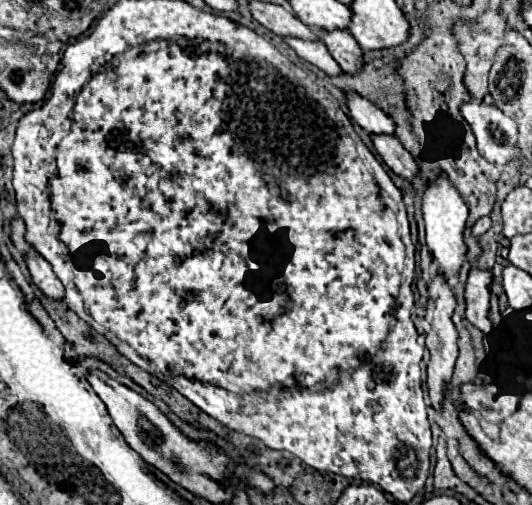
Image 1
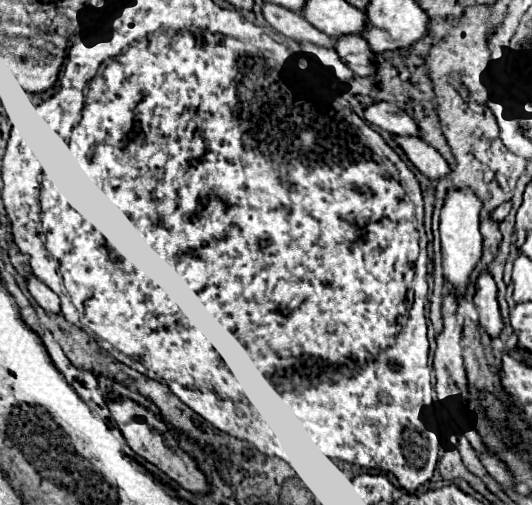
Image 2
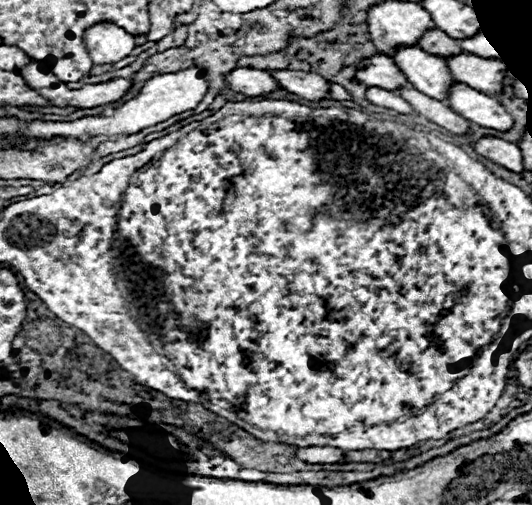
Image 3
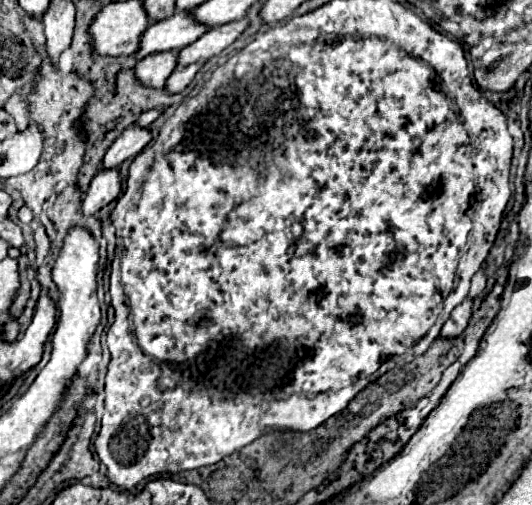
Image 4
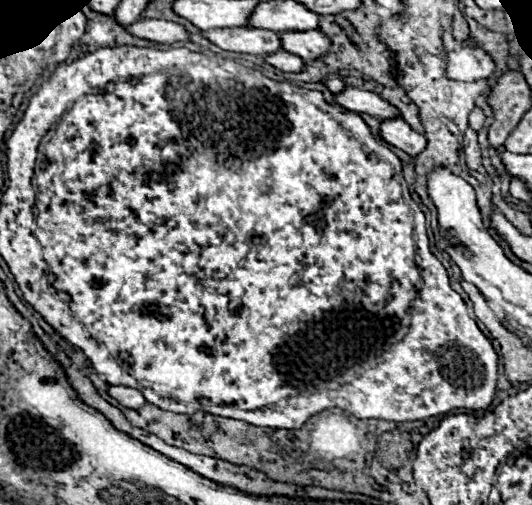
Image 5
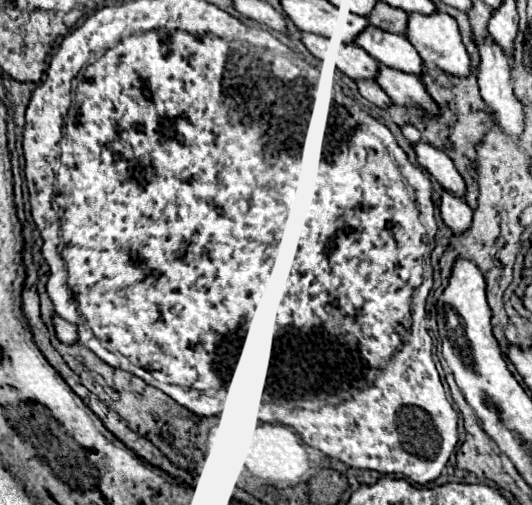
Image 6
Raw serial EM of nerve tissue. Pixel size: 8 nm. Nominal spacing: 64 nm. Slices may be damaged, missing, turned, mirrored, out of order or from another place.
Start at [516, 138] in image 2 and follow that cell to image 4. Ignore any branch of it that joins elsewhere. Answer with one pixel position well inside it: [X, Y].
[20, 154]

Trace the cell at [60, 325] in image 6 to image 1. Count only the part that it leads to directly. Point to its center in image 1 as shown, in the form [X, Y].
[39, 269]

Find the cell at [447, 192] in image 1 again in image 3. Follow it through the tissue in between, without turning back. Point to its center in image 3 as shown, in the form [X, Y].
[163, 96]

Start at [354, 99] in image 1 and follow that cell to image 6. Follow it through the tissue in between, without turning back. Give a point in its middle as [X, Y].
[439, 166]

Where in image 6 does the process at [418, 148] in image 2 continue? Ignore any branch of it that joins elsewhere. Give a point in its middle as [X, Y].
[457, 215]

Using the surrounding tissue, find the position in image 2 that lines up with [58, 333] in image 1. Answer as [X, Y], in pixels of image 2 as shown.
[52, 338]

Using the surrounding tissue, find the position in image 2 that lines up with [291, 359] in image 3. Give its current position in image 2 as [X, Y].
[153, 289]

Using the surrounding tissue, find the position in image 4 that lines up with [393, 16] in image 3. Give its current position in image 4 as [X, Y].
[124, 24]

